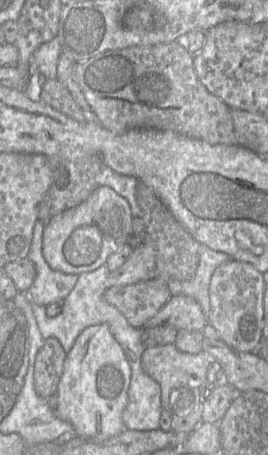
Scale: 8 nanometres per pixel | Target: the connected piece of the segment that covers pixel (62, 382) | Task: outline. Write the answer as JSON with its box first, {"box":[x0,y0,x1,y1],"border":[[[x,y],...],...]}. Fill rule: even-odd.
{"box":[57,324,131,439],"border":[[[107,324],[86,327],[66,354],[57,389],[57,416],[72,425],[77,437],[107,439],[126,429],[122,413],[128,402],[131,368]]]}

